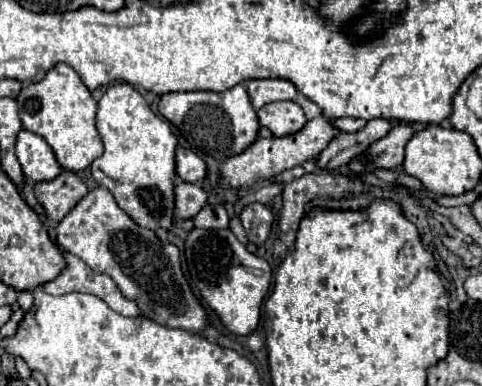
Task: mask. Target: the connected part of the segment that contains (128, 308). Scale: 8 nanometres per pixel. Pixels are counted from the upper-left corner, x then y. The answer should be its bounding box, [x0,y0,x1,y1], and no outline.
[43,253,143,317]

